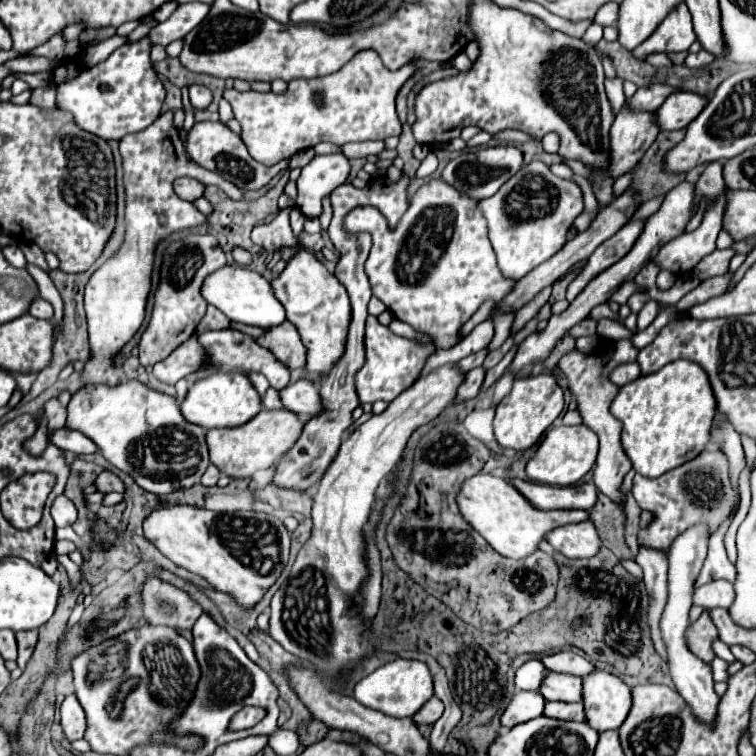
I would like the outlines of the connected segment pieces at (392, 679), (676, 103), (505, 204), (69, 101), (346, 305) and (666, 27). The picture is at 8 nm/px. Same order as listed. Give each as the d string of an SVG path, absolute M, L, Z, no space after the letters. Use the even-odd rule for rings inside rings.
M394 659L382 667L378 667L374 673L364 677L360 683L356 683L354 697L376 711L382 711L390 717L412 717L430 697L432 691L432 675L422 661L412 659Z
M674 93L664 101L660 109L656 109L656 121L662 129L668 131L684 129L706 107L706 101L708 97L698 97L698 93Z
M534 161L530 165L524 165L514 177L510 177L494 197L482 199L478 207L484 211L488 219L488 237L498 259L498 269L502 271L504 277L522 279L526 273L530 273L534 267L538 267L564 247L574 219L584 211L584 201L582 189L574 181L560 179L550 173L548 165Z
M144 37L138 43L118 47L104 63L90 69L80 69L76 79L58 85L56 105L70 111L80 129L106 141L120 141L124 135L138 133L158 119L164 93L164 85L150 63L150 41ZM102 85L106 85L106 89L100 89Z
M300 251L300 255L290 259L286 269L276 279L272 279L270 285L286 309L286 319L296 325L308 349L306 369L320 377L330 373L330 365L342 357L342 345L346 345L346 329L350 327L350 299L346 289L314 255L306 251Z
M682 3L676 9L672 9L670 17L664 17L664 21L656 27L656 31L632 53L638 59L644 59L650 53L674 53L674 51L697 53L702 49L702 45L694 41L696 33L692 29L692 15L686 3Z

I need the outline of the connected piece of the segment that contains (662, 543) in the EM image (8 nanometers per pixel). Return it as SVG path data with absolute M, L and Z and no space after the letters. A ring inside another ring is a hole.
M704 449L694 461L688 461L686 465L680 465L678 469L672 469L670 473L664 473L656 479L646 479L642 475L634 477L632 493L638 501L638 505L644 511L652 513L652 521L648 527L638 531L638 545L664 551L668 555L668 549L672 541L684 533L690 525L698 525L698 521L706 521L712 535L728 517L732 517L738 511L740 499L730 483L728 473L728 457L722 449Z

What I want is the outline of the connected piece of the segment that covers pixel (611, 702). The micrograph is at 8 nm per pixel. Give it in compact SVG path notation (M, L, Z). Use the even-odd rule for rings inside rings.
M594 671L584 677L582 705L586 709L586 723L596 731L618 729L626 719L632 695L630 687L616 675Z

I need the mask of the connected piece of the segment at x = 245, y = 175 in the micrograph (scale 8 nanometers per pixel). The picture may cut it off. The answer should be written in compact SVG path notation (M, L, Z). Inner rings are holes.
M212 121L196 123L192 127L192 131L188 133L186 151L192 157L192 161L202 165L204 169L210 169L210 171L226 177L230 183L234 183L242 191L258 191L258 189L262 189L264 185L268 185L268 181L276 173L280 173L280 171L284 171L288 167L288 161L280 161L280 163L276 163L272 167L266 167L266 165L254 161L250 157L248 149L246 149L246 145L244 145L244 141L220 121L218 123L212 123Z

